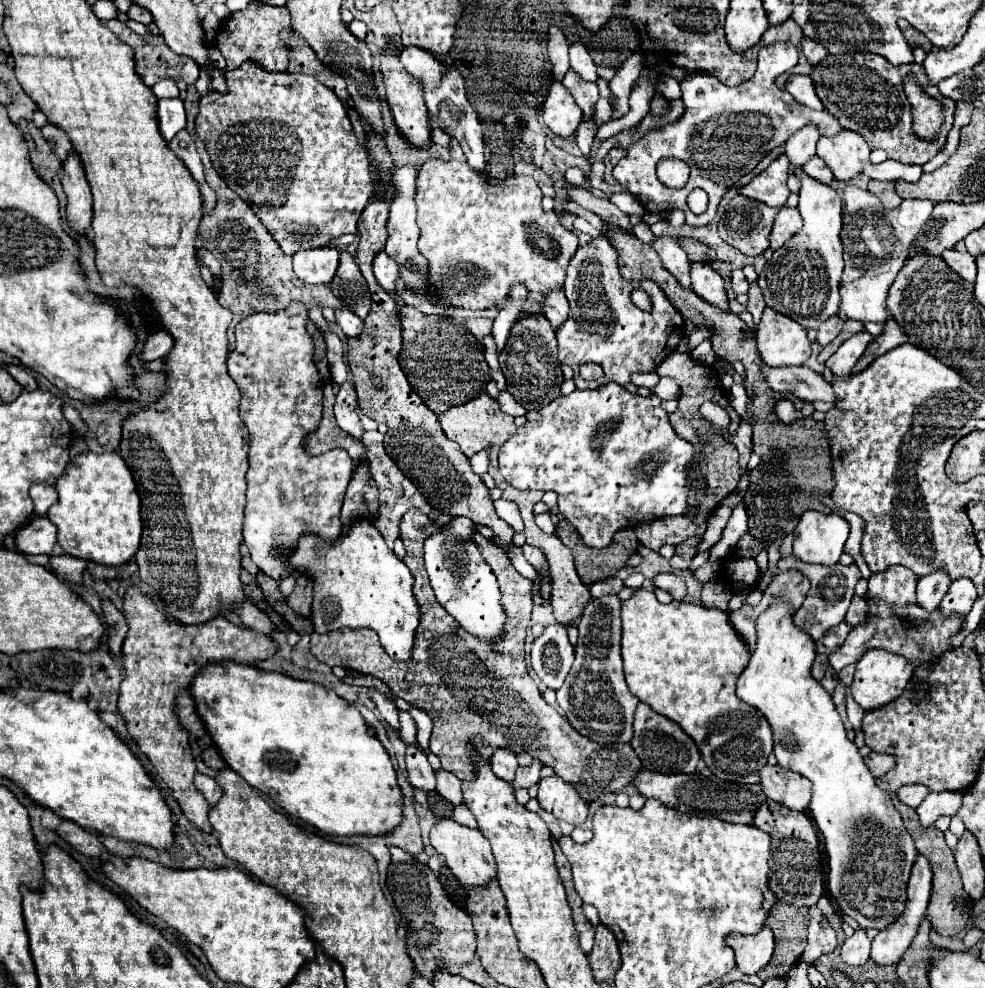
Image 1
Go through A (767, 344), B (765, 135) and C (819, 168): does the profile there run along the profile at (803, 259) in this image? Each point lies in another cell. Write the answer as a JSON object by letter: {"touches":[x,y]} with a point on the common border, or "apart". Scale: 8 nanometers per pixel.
{"A":{"touches":[788,317]},"B":"apart","C":{"touches":[813,177]}}

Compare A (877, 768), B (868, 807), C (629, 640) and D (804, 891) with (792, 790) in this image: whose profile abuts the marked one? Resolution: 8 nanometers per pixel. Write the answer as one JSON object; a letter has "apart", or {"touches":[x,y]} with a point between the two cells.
{"A":"apart","B":{"touches":[804,777]},"C":{"touches":[759,771]},"D":{"touches":[786,806]}}

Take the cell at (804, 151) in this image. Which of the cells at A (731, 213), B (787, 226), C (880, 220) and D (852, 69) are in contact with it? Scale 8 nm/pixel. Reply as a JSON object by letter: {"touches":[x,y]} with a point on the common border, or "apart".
{"A":"apart","B":"apart","C":"apart","D":"apart"}

